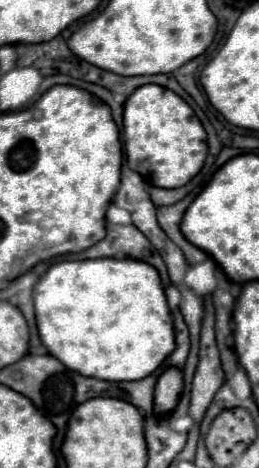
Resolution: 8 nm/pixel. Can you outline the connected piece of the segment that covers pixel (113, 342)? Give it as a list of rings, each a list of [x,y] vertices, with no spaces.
[[[106,257],[54,263],[34,285],[34,307],[38,333],[48,353],[86,377],[144,379],[176,347],[158,271],[142,261]]]

